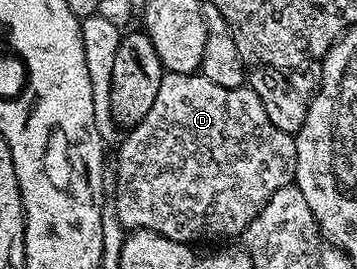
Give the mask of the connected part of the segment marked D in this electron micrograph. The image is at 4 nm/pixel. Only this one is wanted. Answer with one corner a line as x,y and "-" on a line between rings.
166,72
165,78
159,83
159,95
155,95
155,103
151,103
151,111
143,115
139,124
124,134
125,142
117,153
117,194
112,194
111,209
117,212
117,221
126,225
126,230
146,229
152,233
171,239
172,241
205,241
208,237
229,237
232,233
244,234
245,229
255,219
257,212
262,209
284,185
294,180
297,167
297,143
292,133
279,131
271,119
267,119
267,111
263,111
263,103
259,103
259,95
248,87
228,89
219,87
219,83
211,83
211,79
191,73

